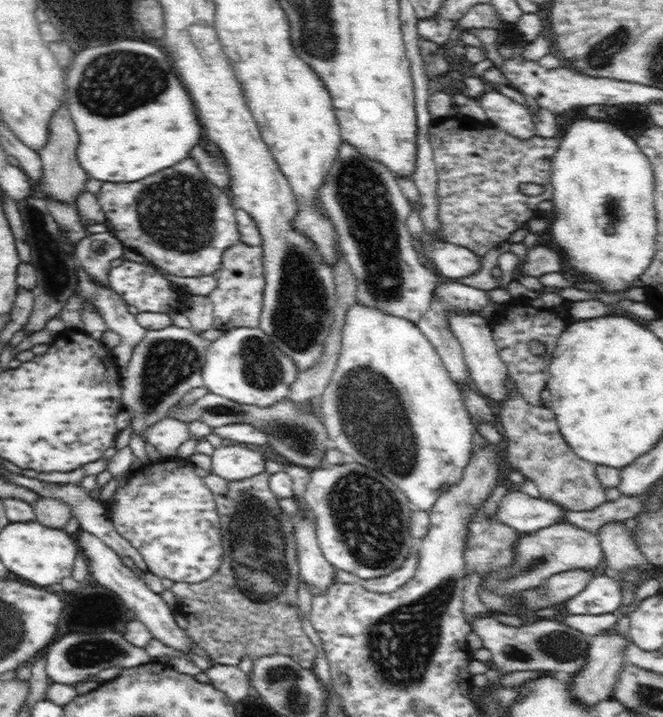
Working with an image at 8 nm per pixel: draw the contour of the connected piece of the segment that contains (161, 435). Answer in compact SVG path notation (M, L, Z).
M166 417L148 426L141 438L157 448L158 458L169 460L176 458L176 449L182 442L190 439L189 434L185 423Z

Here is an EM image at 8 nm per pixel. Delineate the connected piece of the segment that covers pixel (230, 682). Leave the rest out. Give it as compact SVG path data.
M217 664L202 671L208 676L208 680L214 688L224 692L233 701L234 698L240 700L240 698L248 696L248 692L250 692L250 678L239 666Z

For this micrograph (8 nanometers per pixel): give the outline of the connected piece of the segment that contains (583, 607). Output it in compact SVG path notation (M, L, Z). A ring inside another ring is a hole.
M598 572L582 592L566 602L568 614L606 614L622 605L622 586Z

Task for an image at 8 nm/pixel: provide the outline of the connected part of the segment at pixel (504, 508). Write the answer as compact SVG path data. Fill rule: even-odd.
M517 491L507 493L502 498L496 517L521 533L531 533L560 522L569 511L554 501Z

